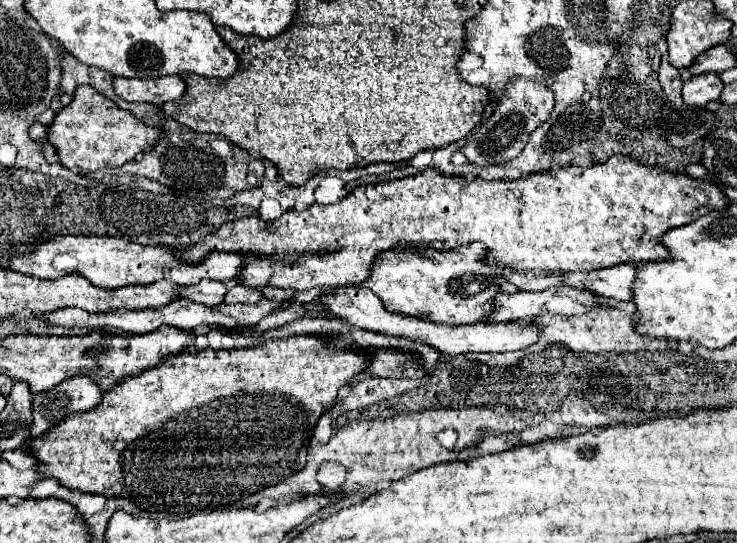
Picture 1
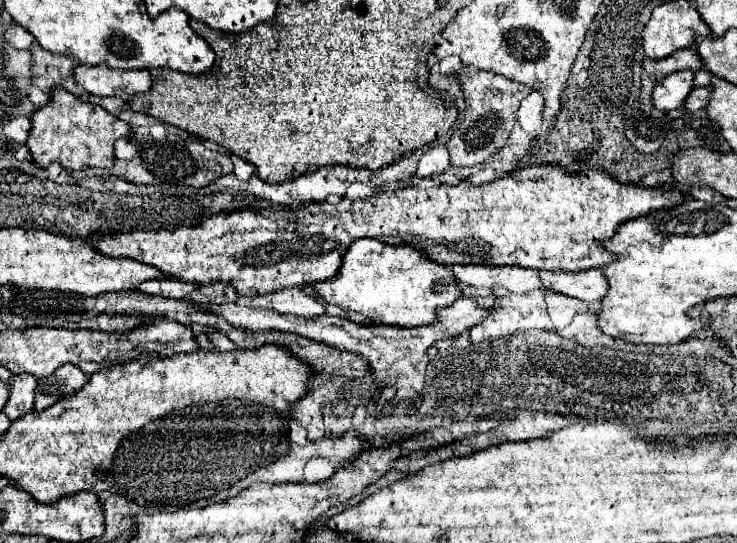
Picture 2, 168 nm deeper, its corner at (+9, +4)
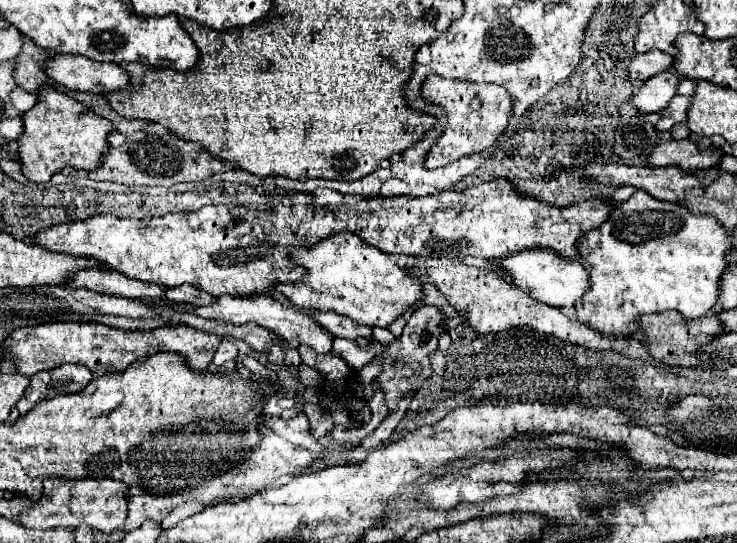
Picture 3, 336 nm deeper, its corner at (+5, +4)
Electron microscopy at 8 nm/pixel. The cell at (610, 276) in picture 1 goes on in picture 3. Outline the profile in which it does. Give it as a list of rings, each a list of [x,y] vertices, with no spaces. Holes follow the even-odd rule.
[[[524,250],[498,260],[498,264],[508,270],[508,274],[512,274],[518,288],[536,296],[536,300],[552,306],[570,308],[588,292],[588,270],[578,260],[560,260],[560,256],[556,256],[554,252]]]

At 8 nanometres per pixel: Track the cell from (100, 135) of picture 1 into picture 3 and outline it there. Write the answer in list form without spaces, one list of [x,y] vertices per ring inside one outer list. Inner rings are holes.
[[[48,84],[40,88],[38,96],[38,104],[22,114],[24,134],[18,138],[18,154],[24,176],[34,182],[48,182],[52,174],[56,174],[64,166],[96,170],[110,148],[108,136],[114,132],[112,122]]]

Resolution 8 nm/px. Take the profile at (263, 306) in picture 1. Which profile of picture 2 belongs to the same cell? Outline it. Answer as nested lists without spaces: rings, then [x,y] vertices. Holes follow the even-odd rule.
[[[300,286],[256,296],[256,298],[252,298],[252,306],[254,308],[274,308],[276,312],[294,314],[294,316],[302,316],[302,318],[318,318],[318,316],[326,314],[324,304],[318,302],[316,298],[312,298],[310,294],[306,294]]]

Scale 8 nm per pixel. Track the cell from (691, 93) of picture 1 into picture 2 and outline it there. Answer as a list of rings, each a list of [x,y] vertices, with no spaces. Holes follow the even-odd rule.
[[[680,70],[662,78],[652,90],[652,104],[658,110],[676,110],[692,90],[694,72]]]

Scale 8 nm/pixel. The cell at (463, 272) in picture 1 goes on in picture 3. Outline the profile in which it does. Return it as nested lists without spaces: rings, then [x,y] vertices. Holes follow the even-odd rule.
[[[346,232],[322,240],[314,248],[294,248],[292,260],[308,268],[308,274],[300,282],[278,284],[276,290],[288,296],[298,308],[334,310],[350,316],[352,320],[376,326],[392,324],[408,310],[416,310],[422,304],[422,284],[406,266],[398,266],[386,252],[370,246],[360,236]]]

